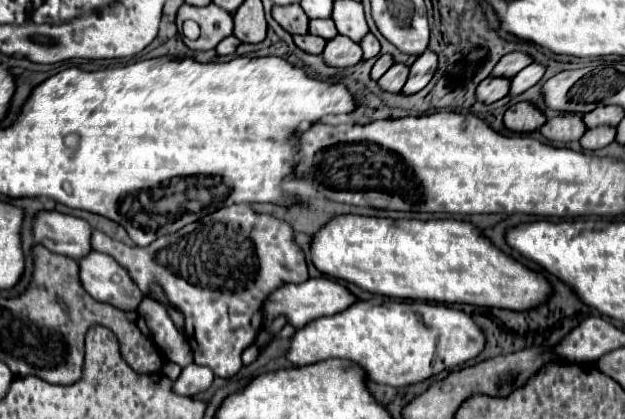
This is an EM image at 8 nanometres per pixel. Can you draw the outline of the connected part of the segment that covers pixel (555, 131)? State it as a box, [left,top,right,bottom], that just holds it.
[540,115,586,143]

